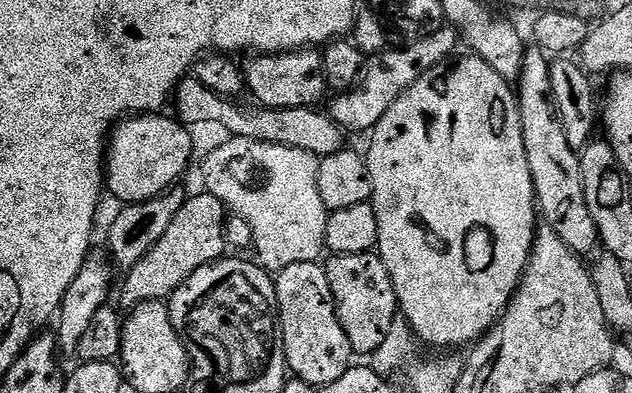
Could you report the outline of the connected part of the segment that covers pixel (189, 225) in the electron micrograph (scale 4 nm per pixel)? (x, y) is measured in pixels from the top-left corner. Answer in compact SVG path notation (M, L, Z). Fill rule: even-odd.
M200 191L199 194L188 196L187 201L173 215L173 223L161 235L161 243L137 263L137 267L126 270L123 281L123 305L124 310L130 311L136 305L146 301L163 301L170 298L172 293L193 275L202 265L207 265L211 261L218 261L220 257L228 252L224 221L229 216L228 210L223 208L221 199L217 199L212 193Z

